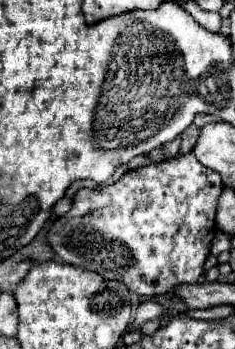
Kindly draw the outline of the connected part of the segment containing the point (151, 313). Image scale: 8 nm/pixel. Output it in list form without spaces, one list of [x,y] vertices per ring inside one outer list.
[[[144,301],[144,303],[136,309],[136,319],[134,319],[134,323],[132,323],[130,329],[142,327],[146,321],[152,321],[152,319],[160,317],[160,315],[162,315],[162,309],[164,309],[164,307],[162,307],[160,303],[156,303],[156,301]]]

